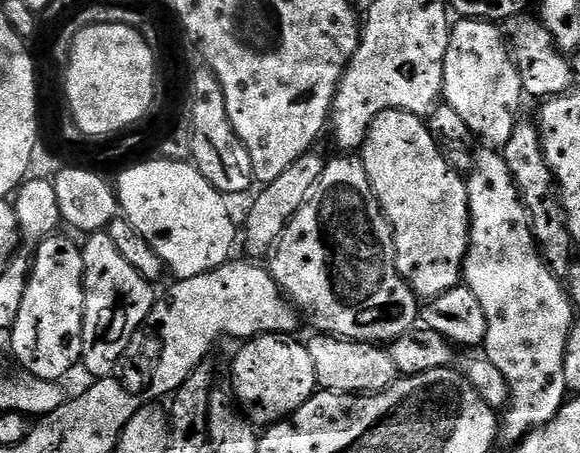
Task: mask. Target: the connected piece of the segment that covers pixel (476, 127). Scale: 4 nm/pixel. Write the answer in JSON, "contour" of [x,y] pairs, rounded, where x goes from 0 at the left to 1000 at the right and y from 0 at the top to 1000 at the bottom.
{"contour":[[[791,40],[779,55],[764,143],[760,216],[788,256],[795,256],[795,265],[802,265],[802,274],[809,274],[814,298],[824,311],[828,305],[834,325],[864,327],[878,318],[891,267],[888,249],[905,225],[905,210],[878,95],[855,51]]]}

